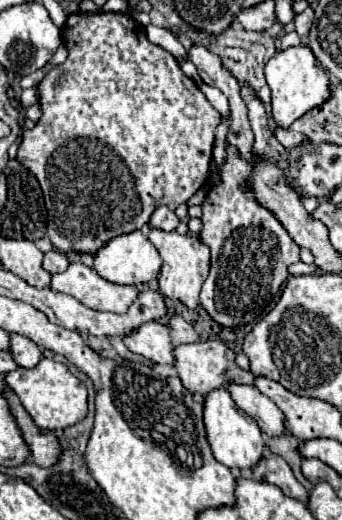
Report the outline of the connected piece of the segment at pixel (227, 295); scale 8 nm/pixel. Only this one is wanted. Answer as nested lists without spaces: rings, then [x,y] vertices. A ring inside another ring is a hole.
[[[227,149],[227,159],[219,169],[221,183],[211,187],[201,203],[203,229],[199,233],[199,239],[211,249],[211,271],[201,289],[201,305],[215,323],[233,329],[255,321],[273,303],[273,299],[279,295],[281,285],[289,277],[289,265],[299,261],[299,245],[289,237],[285,227],[281,227],[277,217],[257,203],[255,191],[251,187],[253,161],[243,159],[235,149]]]

